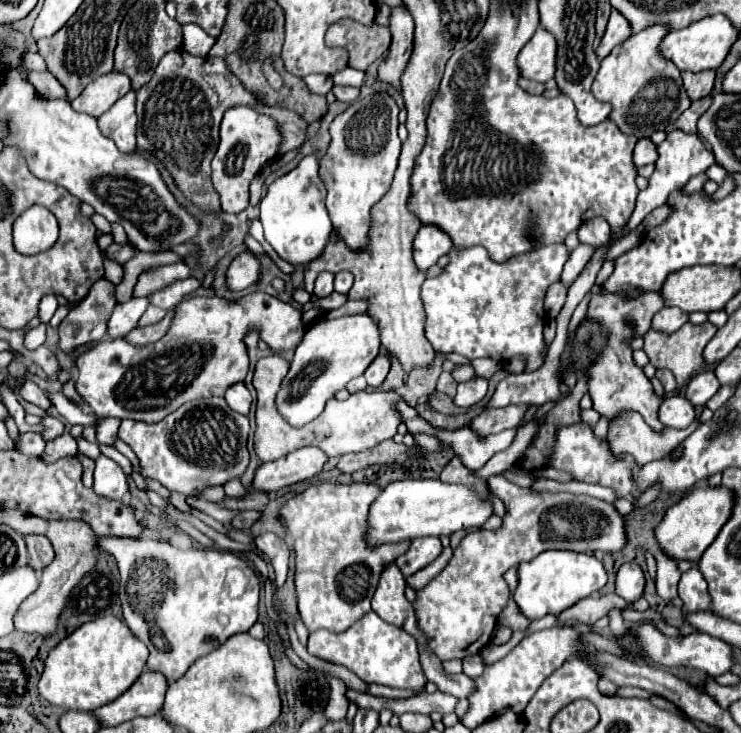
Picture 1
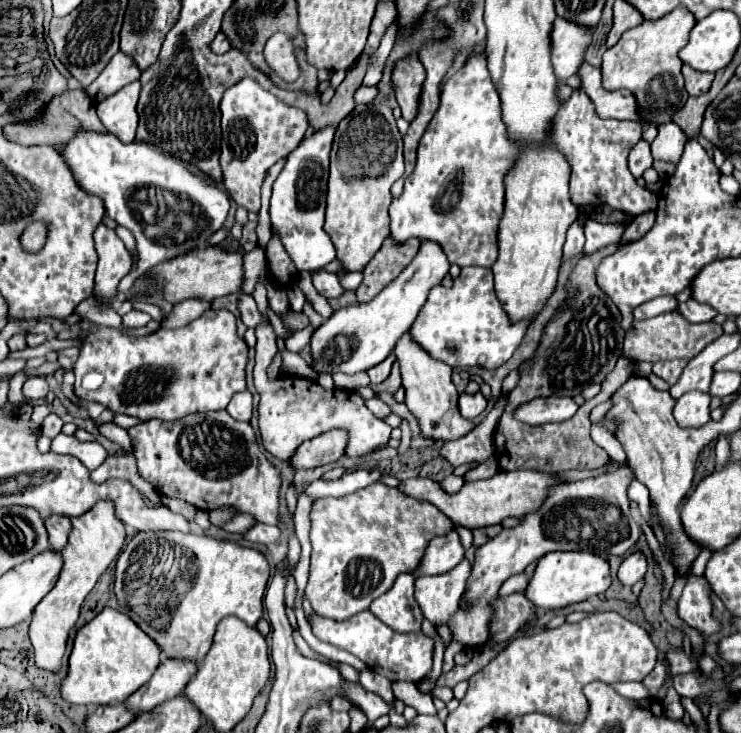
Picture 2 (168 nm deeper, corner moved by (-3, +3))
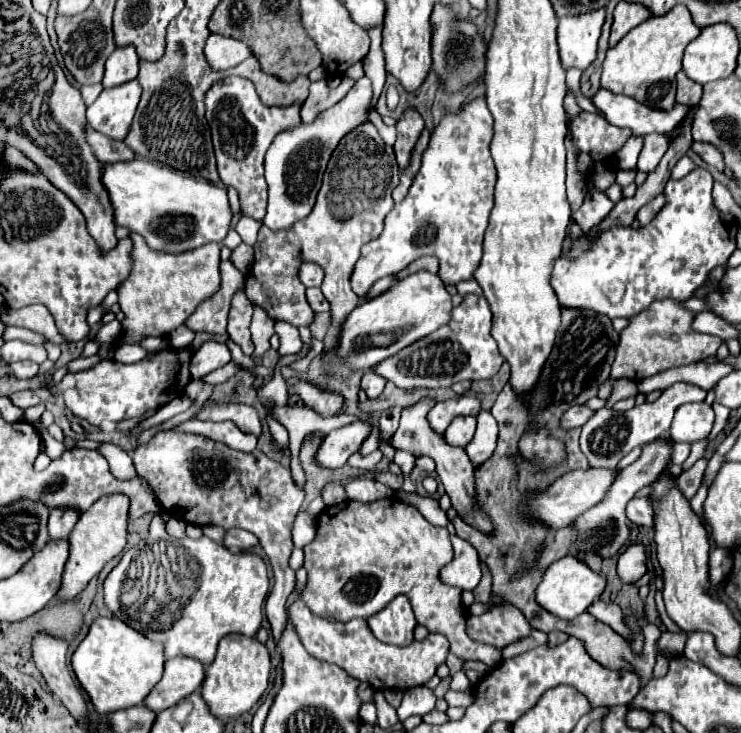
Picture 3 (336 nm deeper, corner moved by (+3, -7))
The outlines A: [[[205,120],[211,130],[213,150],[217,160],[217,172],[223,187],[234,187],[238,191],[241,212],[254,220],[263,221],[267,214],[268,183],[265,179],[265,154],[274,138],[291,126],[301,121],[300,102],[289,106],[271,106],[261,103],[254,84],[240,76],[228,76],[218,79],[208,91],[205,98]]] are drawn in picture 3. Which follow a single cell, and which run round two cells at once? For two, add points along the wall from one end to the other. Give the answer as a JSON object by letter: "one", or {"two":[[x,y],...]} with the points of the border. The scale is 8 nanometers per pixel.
{"A":"one"}

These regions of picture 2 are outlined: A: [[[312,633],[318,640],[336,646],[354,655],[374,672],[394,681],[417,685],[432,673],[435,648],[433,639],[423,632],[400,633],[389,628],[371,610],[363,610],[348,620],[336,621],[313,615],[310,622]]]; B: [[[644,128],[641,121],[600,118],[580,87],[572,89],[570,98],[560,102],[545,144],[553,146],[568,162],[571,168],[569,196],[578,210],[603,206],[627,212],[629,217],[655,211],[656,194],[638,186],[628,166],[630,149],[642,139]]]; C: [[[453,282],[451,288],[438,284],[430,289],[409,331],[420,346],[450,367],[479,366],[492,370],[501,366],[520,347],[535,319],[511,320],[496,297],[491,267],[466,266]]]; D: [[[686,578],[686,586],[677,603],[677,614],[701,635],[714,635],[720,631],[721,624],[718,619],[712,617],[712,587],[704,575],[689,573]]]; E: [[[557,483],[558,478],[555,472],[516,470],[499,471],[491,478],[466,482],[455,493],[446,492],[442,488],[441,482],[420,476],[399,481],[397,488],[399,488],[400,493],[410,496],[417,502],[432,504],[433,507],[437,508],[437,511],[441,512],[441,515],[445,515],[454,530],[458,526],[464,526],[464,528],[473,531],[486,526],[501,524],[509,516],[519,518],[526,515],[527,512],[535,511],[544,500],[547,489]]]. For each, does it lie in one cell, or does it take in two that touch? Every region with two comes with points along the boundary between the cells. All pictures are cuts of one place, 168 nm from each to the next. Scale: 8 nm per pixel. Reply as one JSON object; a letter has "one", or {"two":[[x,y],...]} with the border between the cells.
{"A":"one","B":"one","C":"one","D":"one","E":"one"}

